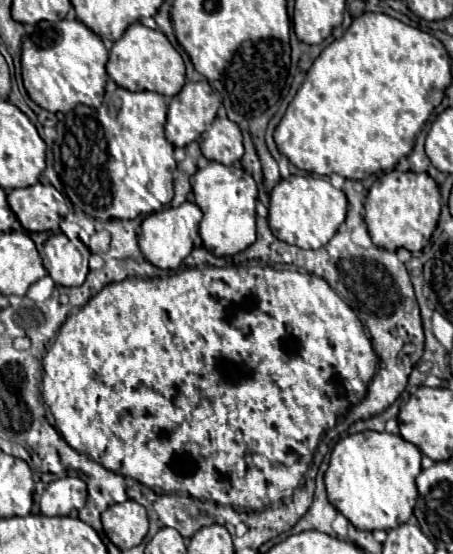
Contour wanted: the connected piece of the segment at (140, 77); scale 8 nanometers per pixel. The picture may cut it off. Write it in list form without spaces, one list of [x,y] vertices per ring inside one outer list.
[[[142,23],[130,25],[126,33],[114,43],[114,47],[110,49],[110,61],[106,65],[106,71],[118,87],[124,87],[128,91],[156,91],[168,97],[176,95],[186,83],[184,61],[180,53],[168,43],[164,33],[148,29]]]

